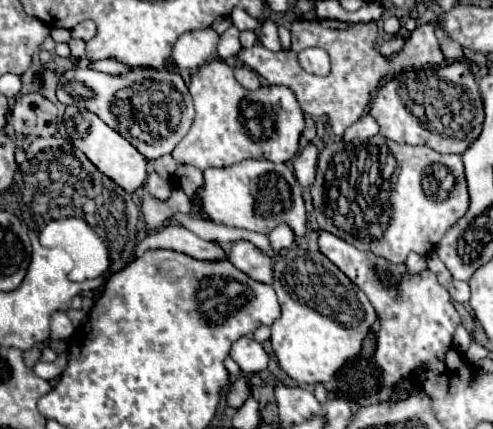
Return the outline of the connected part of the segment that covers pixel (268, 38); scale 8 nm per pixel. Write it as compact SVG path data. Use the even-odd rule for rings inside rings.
M263 21L259 29L259 41L265 45L269 51L281 51L281 41L277 35L277 25L273 21Z

